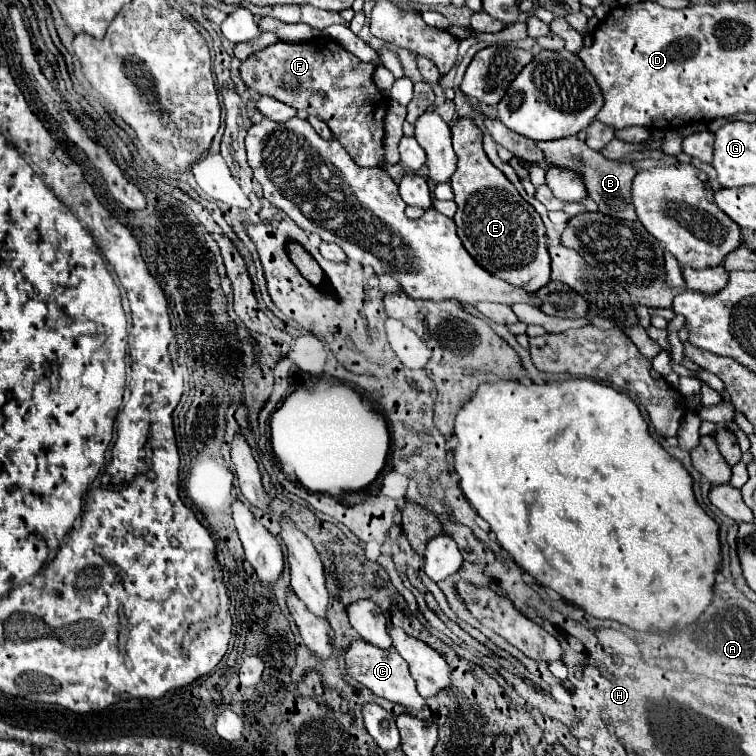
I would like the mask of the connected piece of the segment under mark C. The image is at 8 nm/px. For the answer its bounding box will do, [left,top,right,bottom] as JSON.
[345,642,425,712]

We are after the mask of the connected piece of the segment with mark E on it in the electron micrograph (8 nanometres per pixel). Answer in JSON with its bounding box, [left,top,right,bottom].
[449,120,551,294]

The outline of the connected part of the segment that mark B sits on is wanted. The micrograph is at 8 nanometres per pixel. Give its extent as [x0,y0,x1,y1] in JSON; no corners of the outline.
[539,136,637,220]

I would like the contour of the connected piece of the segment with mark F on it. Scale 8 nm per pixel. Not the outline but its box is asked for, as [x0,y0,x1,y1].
[239,36,389,166]

